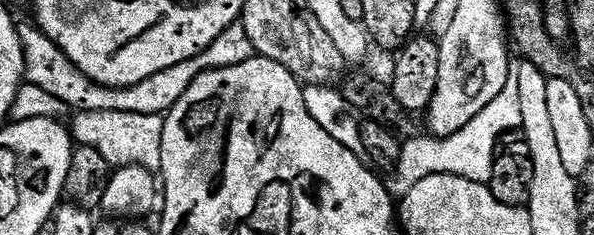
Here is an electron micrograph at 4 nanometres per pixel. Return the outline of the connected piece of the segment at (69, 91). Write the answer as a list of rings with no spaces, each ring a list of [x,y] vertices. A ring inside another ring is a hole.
[[[234,24],[223,32],[223,36],[216,38],[202,54],[197,54],[191,60],[175,64],[147,80],[137,82],[134,86],[106,88],[94,82],[92,78],[86,78],[81,67],[76,66],[44,30],[36,25],[33,26],[22,25],[19,30],[21,47],[25,50],[25,73],[28,85],[43,88],[43,92],[51,92],[51,96],[61,101],[62,107],[69,109],[70,106],[73,112],[106,110],[107,112],[164,115],[181,99],[183,92],[191,88],[191,84],[200,74],[243,64],[255,54],[244,26]]]

